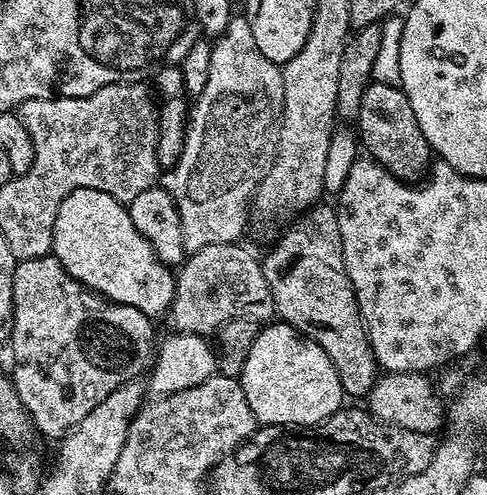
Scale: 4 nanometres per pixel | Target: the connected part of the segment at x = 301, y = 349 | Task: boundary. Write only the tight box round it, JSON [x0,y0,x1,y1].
[239,321,346,427]

